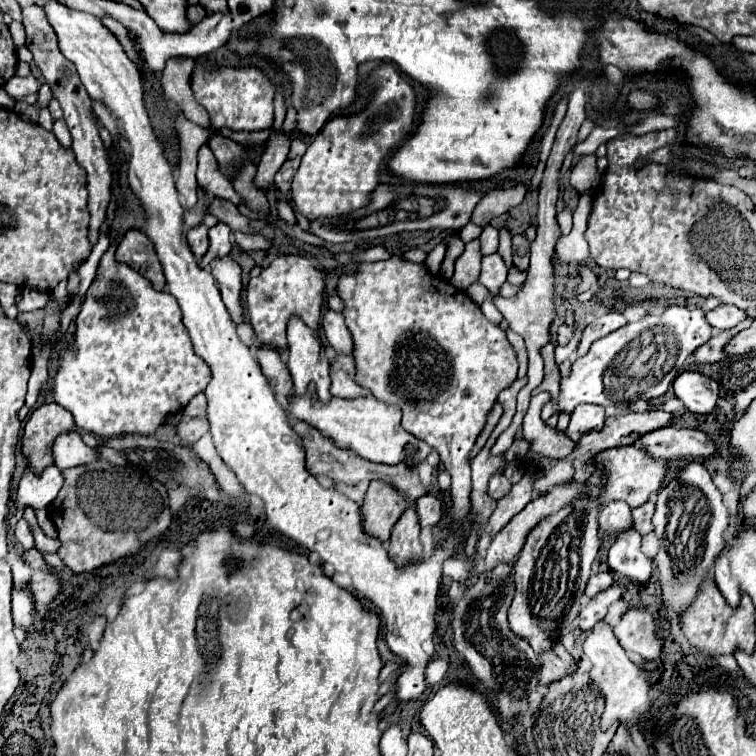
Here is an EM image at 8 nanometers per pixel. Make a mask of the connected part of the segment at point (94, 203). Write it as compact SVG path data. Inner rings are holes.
M31 4L23 8L23 26L27 30L27 48L33 54L33 62L37 64L37 68L41 70L45 82L51 86L53 96L57 98L57 102L63 108L63 116L67 120L69 132L73 136L73 152L77 156L77 162L87 170L87 191L88 191L88 208L91 212L91 242L97 242L97 234L99 228L107 216L107 206L109 206L109 194L111 194L111 164L109 164L109 154L99 138L99 128L101 122L97 118L97 114L93 112L93 104L91 98L87 94L87 90L83 88L79 74L73 66L73 62L69 62L61 50L59 50L59 42L57 42L57 34L53 32L53 26L49 24L43 6L39 4Z

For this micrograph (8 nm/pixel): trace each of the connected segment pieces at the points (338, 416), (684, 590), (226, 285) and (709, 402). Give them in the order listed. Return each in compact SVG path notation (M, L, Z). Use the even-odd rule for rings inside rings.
M309 390L303 396L291 398L291 416L295 420L309 422L317 430L333 438L337 446L351 448L355 454L371 462L383 462L383 464L403 462L405 466L415 468L421 462L425 462L431 452L431 448L425 446L425 442L421 442L419 438L401 428L401 410L397 410L397 406L385 406L373 396L353 398L353 400L331 398L329 404L321 404L317 402L313 390Z
M701 462L685 464L685 468L681 468L681 472L665 482L657 492L653 526L661 542L661 548L653 558L657 568L657 586L661 588L663 600L661 612L673 610L679 620L679 614L697 598L701 584L713 576L715 560L727 546L723 532L729 526L729 510L723 504L721 492L711 482L711 474Z
M229 256L227 258L213 258L211 272L217 280L223 302L225 302L233 322L235 324L245 322L245 314L243 314L241 300L239 300L239 294L241 294L241 268L239 268L239 264L235 260L231 260Z
M681 372L673 382L675 396L695 414L709 414L715 410L721 388L701 372Z

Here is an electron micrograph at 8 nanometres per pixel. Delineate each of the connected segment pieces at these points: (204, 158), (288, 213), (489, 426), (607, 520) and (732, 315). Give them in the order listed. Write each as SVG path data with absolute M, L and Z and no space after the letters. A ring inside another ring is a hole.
M205 144L199 150L199 170L197 170L197 182L201 188L205 188L207 194L211 196L223 196L225 200L231 200L235 204L241 202L241 198L235 194L231 182L219 172L217 160L211 152L211 148Z
M276 201L276 207L278 216L284 220L288 225L294 225L297 223L294 212L287 201Z
M496 402L487 416L487 423L484 426L483 431L480 436L477 438L477 444L473 446L473 456L477 456L477 450L479 448L483 448L485 446L485 442L487 442L487 438L491 435L495 426L499 422L503 413L503 408L499 402Z
M609 502L609 506L605 506L605 510L599 512L599 528L611 536L631 530L633 528L631 508L625 506L625 502Z
M719 306L711 312L705 314L707 316L707 322L713 326L713 328L719 328L719 330L729 330L729 328L735 328L737 324L741 324L745 318L747 318L747 312L745 310L739 310L737 306Z

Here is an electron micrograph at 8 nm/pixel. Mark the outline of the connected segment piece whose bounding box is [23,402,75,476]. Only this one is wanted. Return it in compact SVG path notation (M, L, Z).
M41 404L35 408L23 430L23 456L27 458L27 468L33 474L41 474L53 460L55 438L75 430L73 414L63 410L59 404Z

